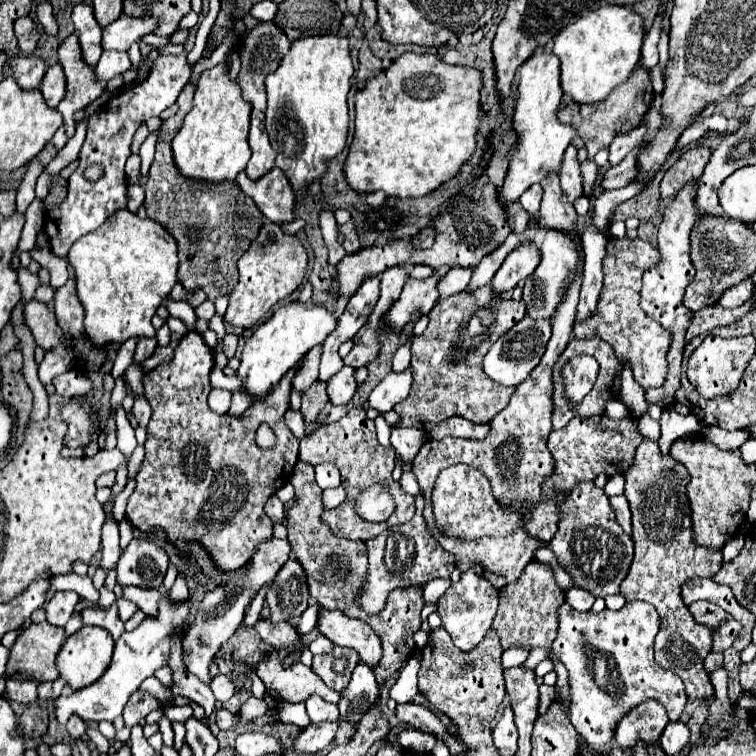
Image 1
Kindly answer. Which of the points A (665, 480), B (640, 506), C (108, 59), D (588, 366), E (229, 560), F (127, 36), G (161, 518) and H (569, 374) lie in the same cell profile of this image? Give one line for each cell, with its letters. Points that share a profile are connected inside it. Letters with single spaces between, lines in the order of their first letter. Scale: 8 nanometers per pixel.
A B
C
D H
E G
F

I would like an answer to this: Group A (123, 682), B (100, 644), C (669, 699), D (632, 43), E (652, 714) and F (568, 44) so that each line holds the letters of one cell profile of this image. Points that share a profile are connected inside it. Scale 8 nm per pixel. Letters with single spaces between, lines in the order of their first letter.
A
B
C
D F
E

